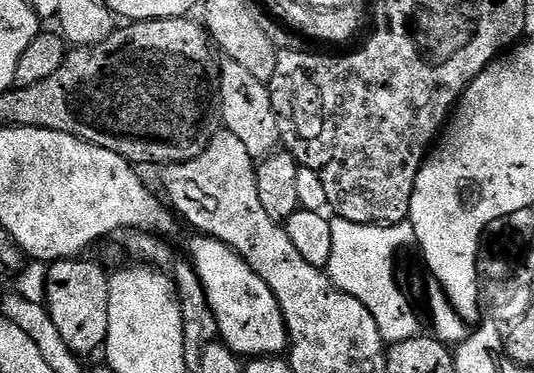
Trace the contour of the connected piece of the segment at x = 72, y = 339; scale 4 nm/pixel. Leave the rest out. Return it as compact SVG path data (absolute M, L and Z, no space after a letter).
M55 260L47 268L47 297L45 305L53 324L57 324L57 332L61 332L61 340L69 344L76 356L91 354L102 347L107 340L109 328L109 296L111 292L85 292L85 270L83 260Z

